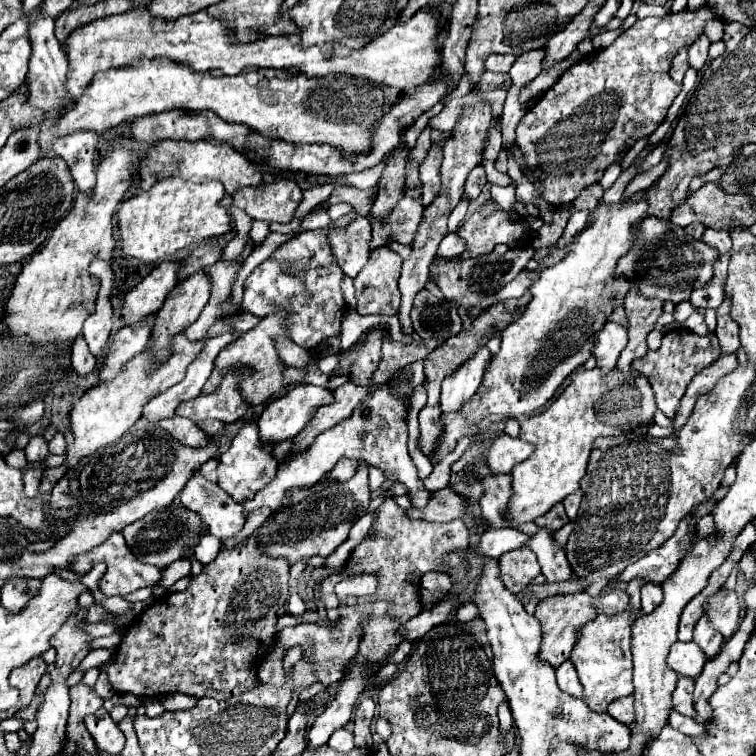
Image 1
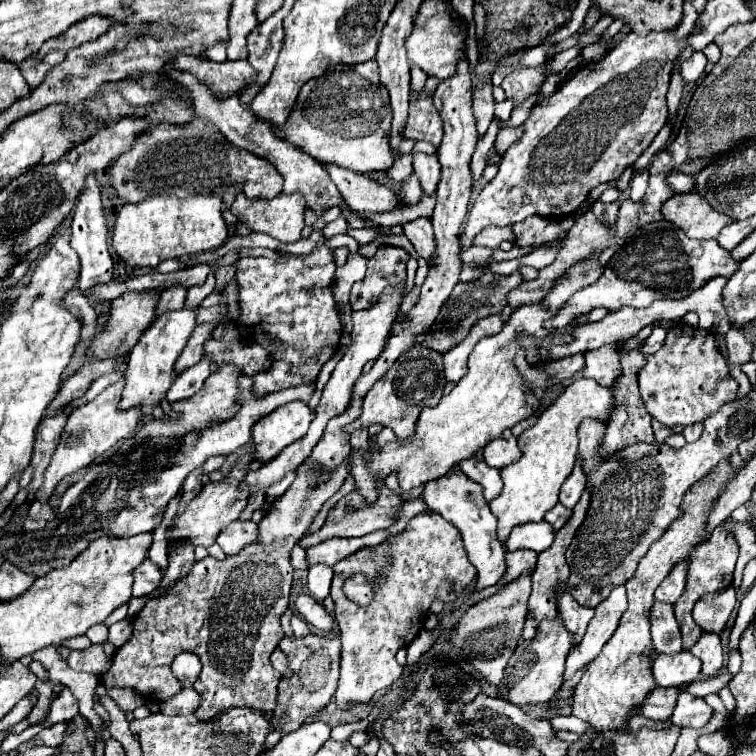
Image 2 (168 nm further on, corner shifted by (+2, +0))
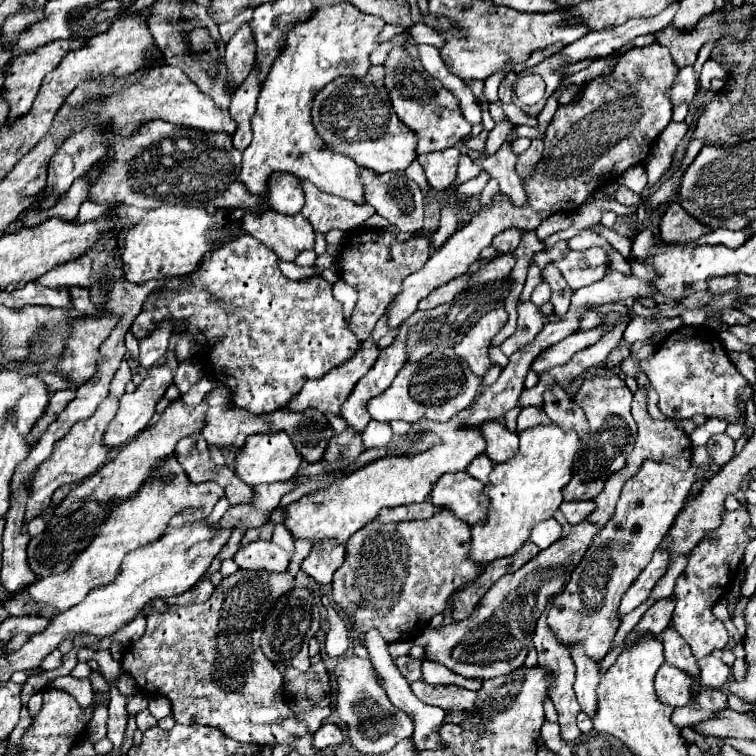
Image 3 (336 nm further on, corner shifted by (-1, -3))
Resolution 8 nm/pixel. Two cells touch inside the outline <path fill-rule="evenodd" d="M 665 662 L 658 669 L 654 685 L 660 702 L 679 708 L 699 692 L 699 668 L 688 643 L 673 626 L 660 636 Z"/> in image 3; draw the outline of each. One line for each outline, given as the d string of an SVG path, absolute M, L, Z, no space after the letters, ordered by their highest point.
M668 626L667 629L663 629L660 640L663 644L665 662L693 677L691 693L695 696L700 688L699 668L697 660L694 655L692 655L688 643L684 641L680 633L676 632L673 626Z
M666 662L658 669L654 685L659 701L672 708L686 705L693 696L693 677Z

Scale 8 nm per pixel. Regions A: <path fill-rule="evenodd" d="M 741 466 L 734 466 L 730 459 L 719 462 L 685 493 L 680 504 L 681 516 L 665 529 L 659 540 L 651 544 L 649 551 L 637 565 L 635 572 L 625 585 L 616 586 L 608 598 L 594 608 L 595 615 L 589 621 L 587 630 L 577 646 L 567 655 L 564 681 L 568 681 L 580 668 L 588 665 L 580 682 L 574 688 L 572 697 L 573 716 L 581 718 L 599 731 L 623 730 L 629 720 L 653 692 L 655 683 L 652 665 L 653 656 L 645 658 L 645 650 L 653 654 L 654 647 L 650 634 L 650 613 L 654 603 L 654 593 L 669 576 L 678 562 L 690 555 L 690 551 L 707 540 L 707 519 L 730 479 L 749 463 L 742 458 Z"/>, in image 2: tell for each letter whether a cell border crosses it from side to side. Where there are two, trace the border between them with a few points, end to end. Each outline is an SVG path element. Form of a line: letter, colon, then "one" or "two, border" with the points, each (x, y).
A: two, border (625, 585), (627, 606), (610, 638), (588, 665)

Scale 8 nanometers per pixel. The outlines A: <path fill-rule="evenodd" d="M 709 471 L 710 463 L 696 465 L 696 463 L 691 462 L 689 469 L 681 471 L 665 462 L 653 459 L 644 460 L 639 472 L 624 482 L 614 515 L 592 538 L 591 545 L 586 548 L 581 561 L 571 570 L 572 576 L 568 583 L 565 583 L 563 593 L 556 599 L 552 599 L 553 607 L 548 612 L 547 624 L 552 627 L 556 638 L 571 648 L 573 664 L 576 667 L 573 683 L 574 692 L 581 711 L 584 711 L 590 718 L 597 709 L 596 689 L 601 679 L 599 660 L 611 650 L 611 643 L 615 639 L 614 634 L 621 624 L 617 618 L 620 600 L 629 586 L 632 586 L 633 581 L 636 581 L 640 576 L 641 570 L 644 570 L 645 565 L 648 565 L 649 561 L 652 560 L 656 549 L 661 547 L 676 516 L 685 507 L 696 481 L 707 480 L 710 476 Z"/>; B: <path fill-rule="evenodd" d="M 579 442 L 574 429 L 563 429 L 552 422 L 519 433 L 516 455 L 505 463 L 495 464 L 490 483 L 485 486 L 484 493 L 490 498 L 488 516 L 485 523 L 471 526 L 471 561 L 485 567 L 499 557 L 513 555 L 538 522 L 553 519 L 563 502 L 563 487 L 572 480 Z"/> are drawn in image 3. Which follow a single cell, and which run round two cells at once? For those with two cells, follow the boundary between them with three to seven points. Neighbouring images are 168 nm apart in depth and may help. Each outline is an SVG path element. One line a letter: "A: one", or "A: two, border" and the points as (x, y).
A: two, border (570, 647), (575, 642), (580, 642), (583, 645), (584, 651), (598, 662)
B: one

